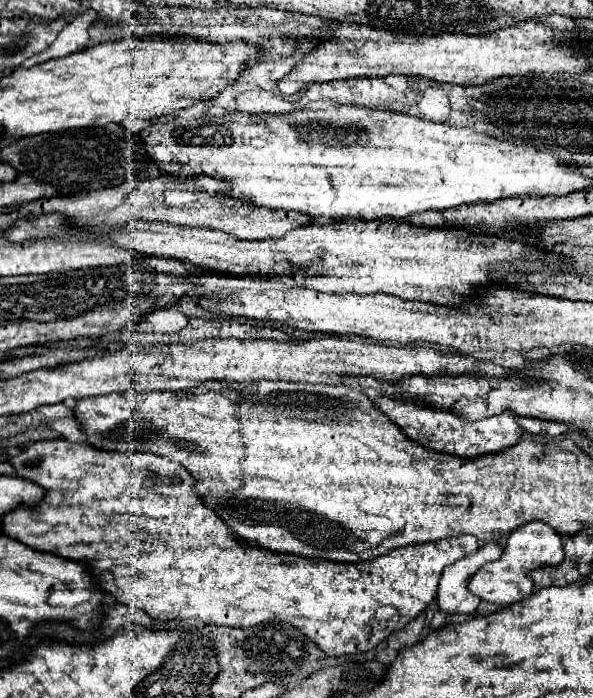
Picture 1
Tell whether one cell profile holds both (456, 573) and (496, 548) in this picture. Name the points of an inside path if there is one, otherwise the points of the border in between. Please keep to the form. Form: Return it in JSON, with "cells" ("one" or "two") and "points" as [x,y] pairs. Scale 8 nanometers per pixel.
{"cells":"one","points":[[475,560]]}

